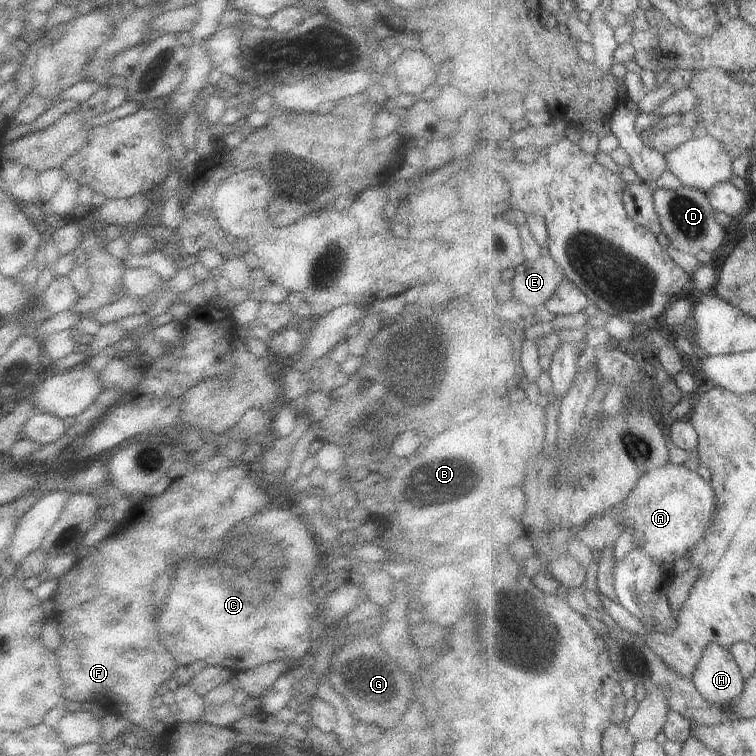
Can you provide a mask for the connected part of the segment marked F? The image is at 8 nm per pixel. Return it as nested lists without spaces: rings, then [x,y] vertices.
[[[236,465],[221,470],[200,469],[193,466],[180,477],[172,479],[163,492],[154,497],[145,496],[133,502],[130,514],[116,522],[111,534],[90,555],[58,579],[51,598],[54,602],[52,616],[59,621],[63,644],[54,653],[57,656],[64,698],[71,702],[94,702],[103,712],[117,713],[135,726],[149,728],[161,721],[151,700],[157,688],[169,680],[177,668],[176,662],[158,639],[157,610],[153,604],[153,586],[159,572],[167,566],[178,566],[190,555],[196,564],[205,564],[221,550],[223,538],[238,523],[259,513],[267,512],[273,505],[273,492],[269,492],[253,476],[253,470]]]

